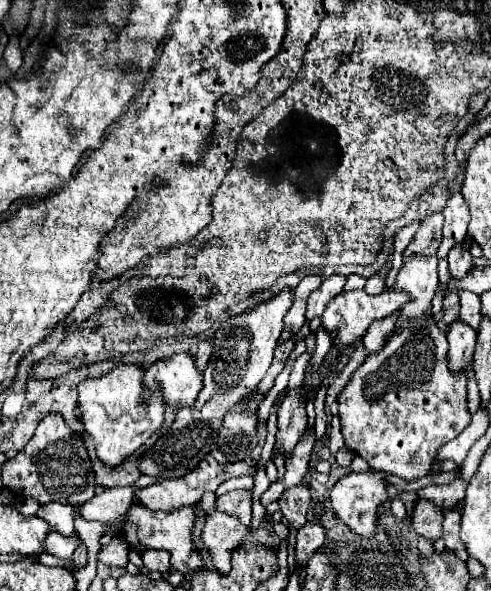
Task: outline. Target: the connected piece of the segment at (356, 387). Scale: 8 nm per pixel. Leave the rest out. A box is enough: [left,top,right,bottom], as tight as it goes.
[337,255,471,481]

